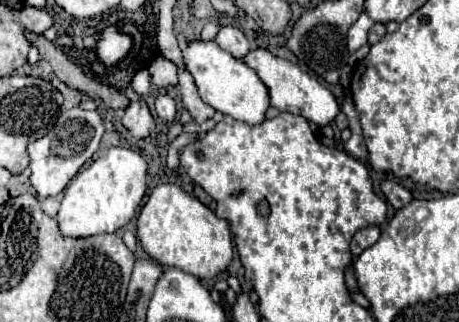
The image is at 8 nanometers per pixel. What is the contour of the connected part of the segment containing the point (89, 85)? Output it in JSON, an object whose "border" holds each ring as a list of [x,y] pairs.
{"border":[[[32,31],[24,33],[26,39],[30,41],[30,45],[34,45],[40,51],[40,57],[50,63],[54,75],[66,83],[70,89],[76,89],[84,95],[90,95],[92,99],[100,99],[106,107],[112,109],[126,109],[126,105],[130,103],[122,93],[118,93],[116,89],[112,89],[106,83],[100,83],[92,77],[86,77],[82,73],[82,69],[78,65],[74,65],[54,43],[50,43],[44,35],[36,35]]]}

